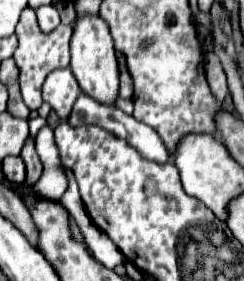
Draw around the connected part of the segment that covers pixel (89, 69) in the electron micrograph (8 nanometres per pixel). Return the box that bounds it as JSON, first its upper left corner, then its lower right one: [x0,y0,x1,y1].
[70,16,118,106]

